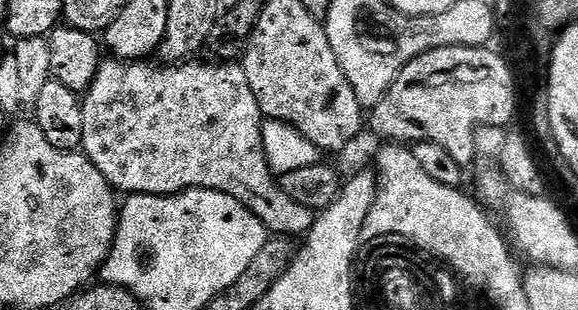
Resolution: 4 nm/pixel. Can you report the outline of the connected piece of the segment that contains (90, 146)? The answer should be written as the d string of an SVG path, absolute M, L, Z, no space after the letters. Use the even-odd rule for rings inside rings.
M103 59L94 72L90 88L81 97L81 151L119 193L175 196L189 188L211 188L236 198L265 226L267 233L278 238L305 237L315 222L315 209L292 202L272 175L269 159L265 155L258 156L264 117L241 63L194 63L153 68L150 62Z

